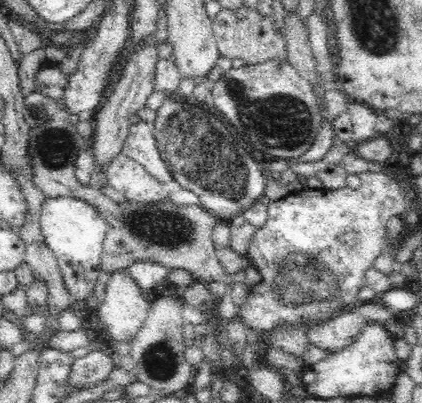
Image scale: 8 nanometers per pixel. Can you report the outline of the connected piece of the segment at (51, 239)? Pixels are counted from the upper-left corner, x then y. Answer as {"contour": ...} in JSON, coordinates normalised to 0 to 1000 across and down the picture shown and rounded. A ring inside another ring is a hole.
{"contour":[[[178,489],[111,491],[95,524],[95,571],[107,605],[126,625],[154,712],[166,717],[182,747],[220,732],[230,690],[239,687],[242,613],[258,571],[254,551],[209,501]]]}

